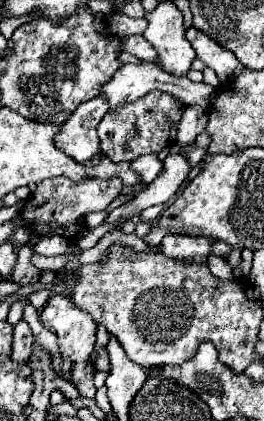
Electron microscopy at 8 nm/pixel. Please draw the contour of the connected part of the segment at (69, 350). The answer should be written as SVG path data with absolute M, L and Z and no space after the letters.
M65 268L63 276L61 276L61 282L59 282L61 292L53 294L49 298L49 302L43 306L39 318L41 318L43 326L47 326L49 330L53 330L57 334L57 338L59 338L59 348L61 348L61 352L65 356L65 364L63 364L61 376L67 378L69 382L73 382L77 386L77 390L81 392L81 396L95 398L97 388L93 386L93 374L91 374L89 356L91 356L91 352L95 348L95 330L97 330L97 324L91 320L91 316L87 316L87 312L83 312L71 300L71 288L75 288L75 280L77 280L77 276L71 272L71 268Z

